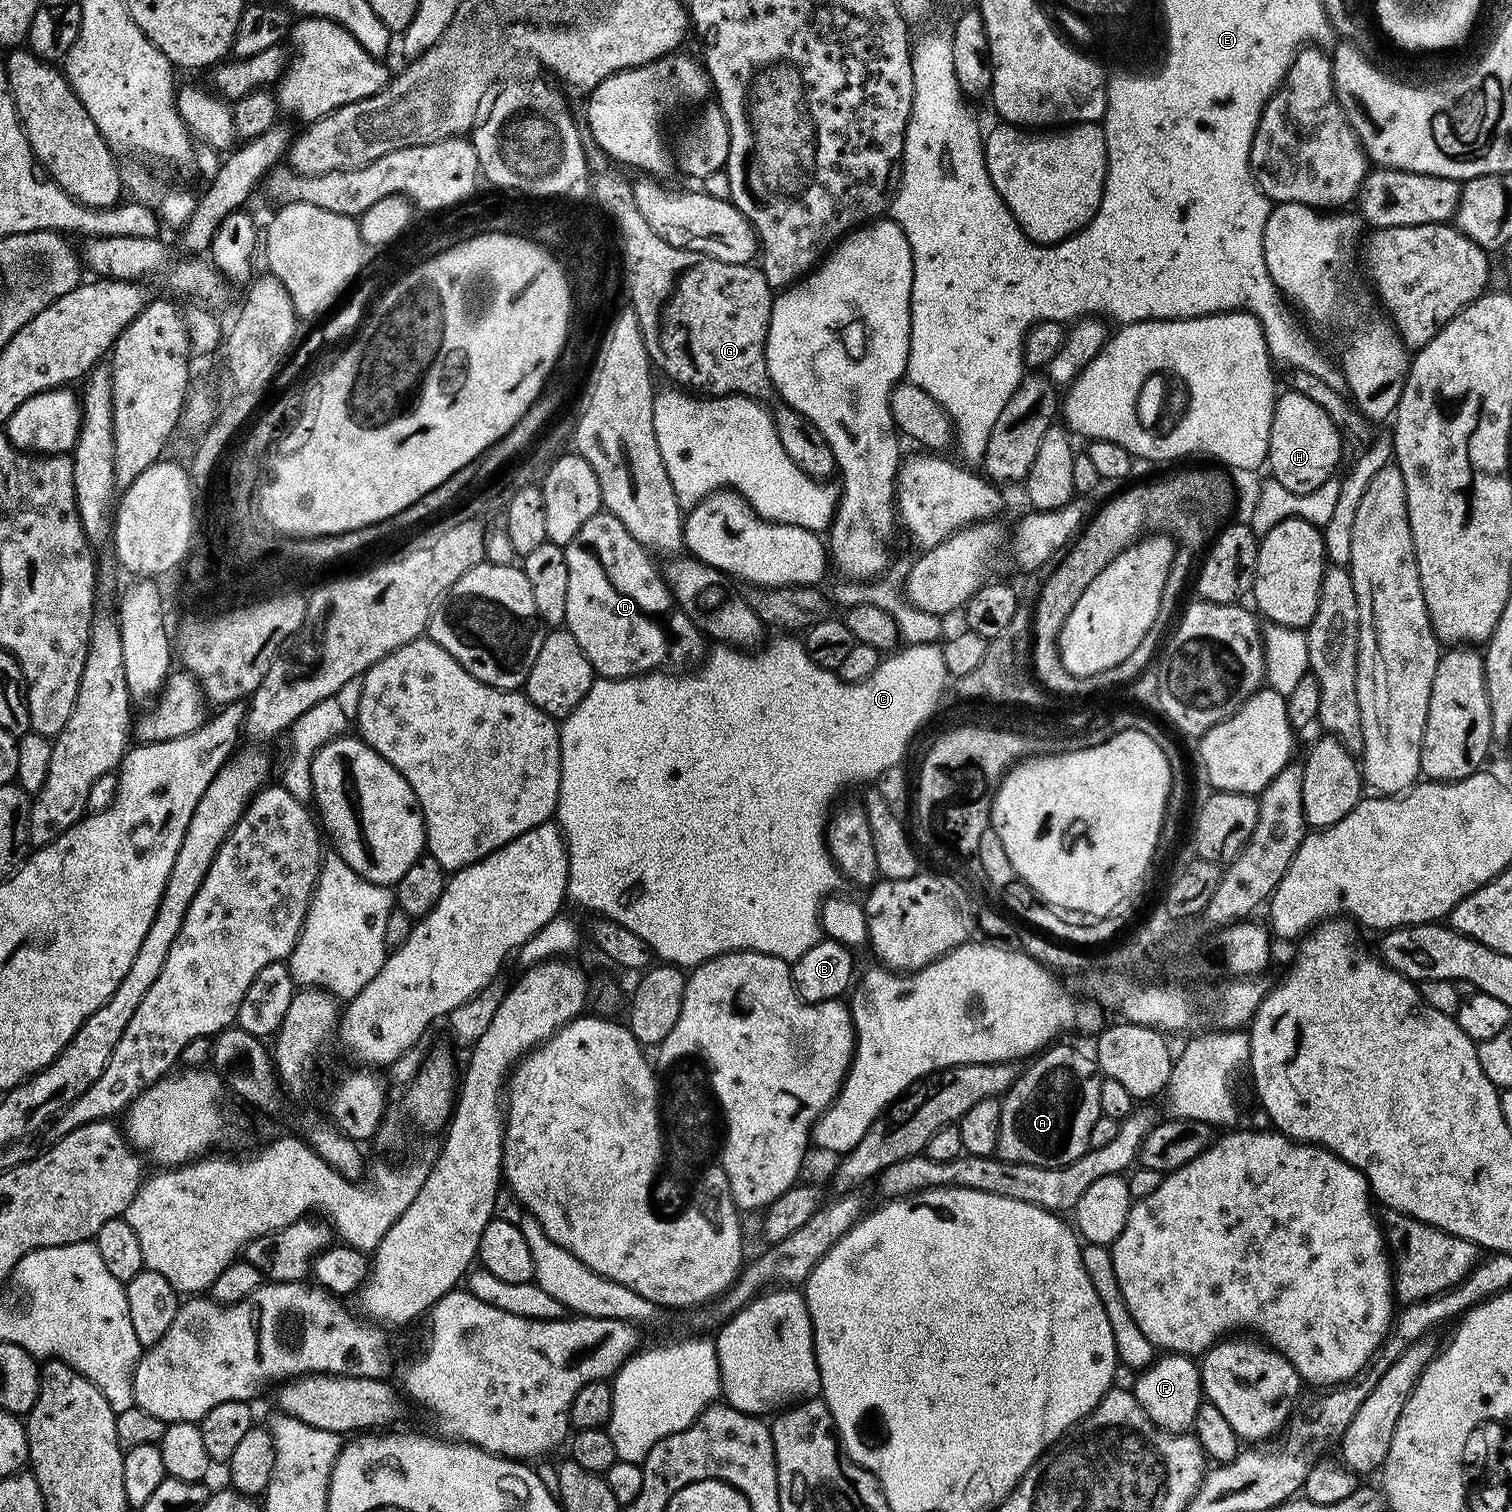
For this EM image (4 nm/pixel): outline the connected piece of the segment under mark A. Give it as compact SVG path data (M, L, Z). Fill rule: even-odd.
M1059 1044L1041 1051L1029 1063L1033 1064L1025 1072L1023 1069L1012 1083L1012 1087L1004 1093L995 1151L995 1155L1001 1160L1026 1162L1034 1166L1066 1166L1082 1158L1082 1154L1088 1151L1090 1132L1102 1115L1099 1104L1102 1073L1089 1053L1087 1056L1068 1044Z

